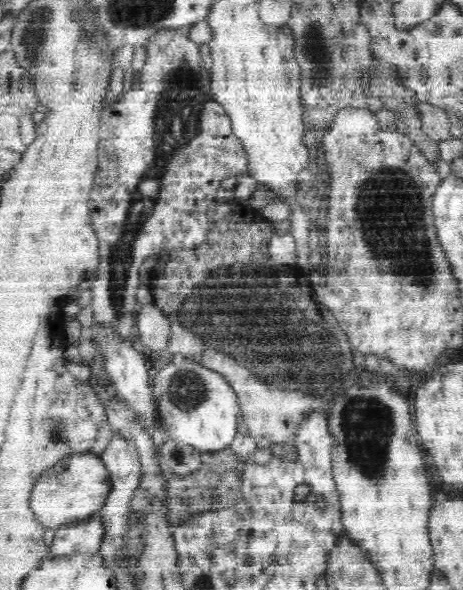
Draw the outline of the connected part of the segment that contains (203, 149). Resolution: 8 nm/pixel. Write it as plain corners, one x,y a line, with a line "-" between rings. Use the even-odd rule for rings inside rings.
175,29
164,30
164,32
159,33
148,42
146,48
148,50
146,64
139,71
137,84
126,93
116,93
115,101
111,105
104,107
101,111
101,116
99,116
98,166
94,174
94,186
90,190
88,201
89,209
91,210
92,226
95,228
95,235
101,244
100,263
95,273
95,284
91,288
93,293
91,305
93,308
94,324
92,326
94,332
92,338
95,345
95,353
88,365
90,368
91,387
93,387
94,392
103,401
105,398
114,395
112,378
109,376
107,367
108,348
106,348
106,341
113,338
113,341
119,341
119,345
131,347
131,340
135,336
140,308
138,292
142,291
143,287
138,276
139,268
141,268
147,258
151,258
153,254
157,254
161,250
181,250
181,248
193,248
193,246
197,246
197,242
203,243
203,240
205,240
206,235
209,233
207,220
210,219
207,216
207,212
218,202
215,194
219,192
219,187
221,188
221,180
237,177
237,174
241,174
242,167
245,166
245,153
242,152
241,143
239,143
237,137
234,137
233,133
231,133
229,117
225,114
223,107
213,98
210,87
210,71
202,63
199,47
188,36
179,33
-
155,178
159,178
159,182
155,182
155,186
151,186
151,182
149,184
141,182
141,180
155,180

